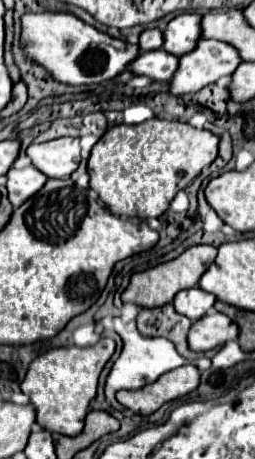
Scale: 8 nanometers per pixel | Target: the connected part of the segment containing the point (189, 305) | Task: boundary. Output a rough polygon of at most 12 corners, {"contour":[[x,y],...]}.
{"contour":[[199,286],[181,290],[175,310],[193,322],[211,312],[215,296]]}

